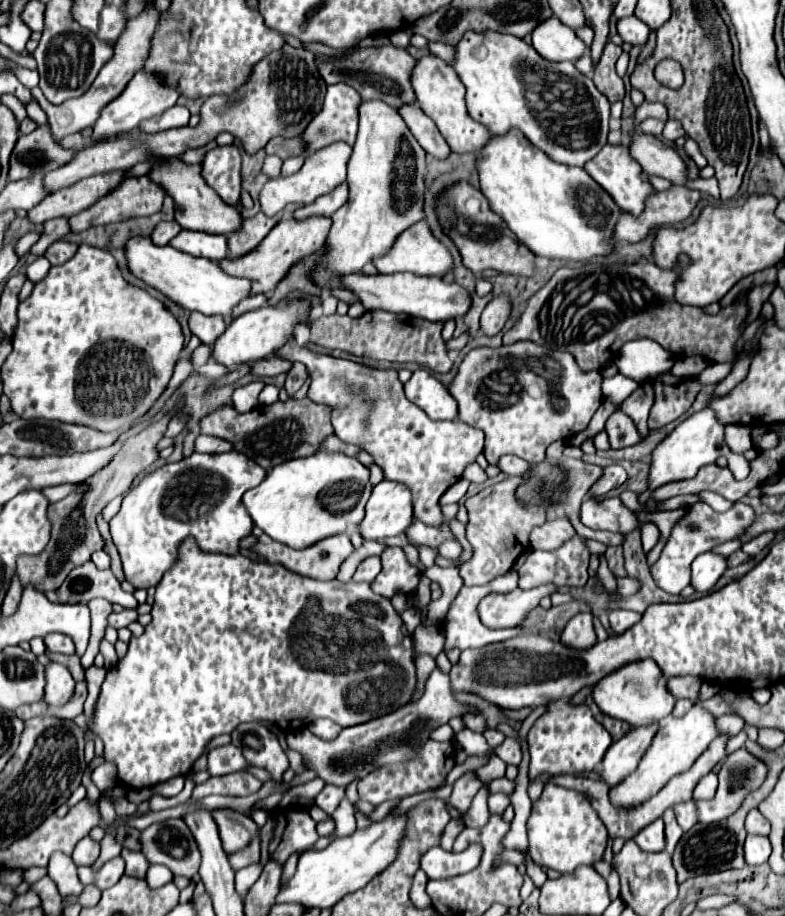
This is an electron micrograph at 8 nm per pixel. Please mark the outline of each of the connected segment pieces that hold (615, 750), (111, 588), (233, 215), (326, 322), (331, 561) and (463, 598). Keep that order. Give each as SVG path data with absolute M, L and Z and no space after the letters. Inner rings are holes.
M658 727L630 729L626 737L610 745L598 769L602 781L608 787L614 787L620 779L624 779L630 771L634 771L634 767L638 765L638 759L644 755L648 743L652 741L654 731L658 731Z
M88 561L74 571L58 591L46 593L52 603L88 603L94 597L102 597L126 609L136 609L138 601L132 593L122 591L120 581L114 577L112 569L98 569L92 561ZM74 571L78 575L74 575Z
M176 157L170 159L150 159L154 163L154 169L150 171L152 179L158 179L168 191L168 195L176 203L176 221L182 225L182 229L192 229L192 231L204 231L204 233L216 233L216 235L230 235L242 227L242 215L236 207L230 207L228 203L222 203L218 199L216 191L210 191L206 187L202 175L200 175L200 165L186 165L178 161Z
M366 311L358 319L352 319L348 315L342 317L338 313L330 317L322 315L310 325L310 329L310 339L316 345L328 349L340 349L370 359L386 359L392 363L418 363L438 373L450 371L452 367L452 361L444 347L444 339L440 335L442 323L430 323L426 319L414 319L408 315L394 315L390 311Z
M346 533L326 537L318 543L314 543L312 547L306 547L306 549L300 549L300 551L290 549L286 545L280 545L280 543L274 543L274 539L270 539L268 535L262 535L262 537L258 537L256 545L250 551L260 555L270 565L284 565L288 571L298 573L302 577L310 577L310 579L316 579L316 581L330 581L330 579L336 579L340 565L352 555L354 547L352 547L350 537Z
M510 569L508 573L496 577L488 585L482 585L482 587L462 587L460 593L458 593L458 597L450 605L450 611L448 611L446 619L444 619L444 629L446 629L446 649L444 651L450 651L452 647L458 647L460 651L464 651L464 649L480 649L480 647L484 647L488 643L498 643L498 641L506 641L510 637L522 635L524 629L520 629L520 627L490 629L490 627L486 627L480 621L480 615L478 615L478 603L480 603L480 599L484 599L486 595L490 595L494 591L512 591L512 589L516 589L516 583L518 583L518 575L516 575L514 569Z

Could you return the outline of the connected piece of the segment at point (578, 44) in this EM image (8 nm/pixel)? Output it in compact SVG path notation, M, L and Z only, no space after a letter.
M556 17L546 19L532 33L532 47L548 61L578 61L586 53L586 45L576 37L576 33L558 23Z

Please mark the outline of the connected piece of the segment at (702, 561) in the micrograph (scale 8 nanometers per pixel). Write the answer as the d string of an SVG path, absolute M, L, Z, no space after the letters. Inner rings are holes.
M702 553L692 563L692 587L696 593L708 593L726 571L726 559L714 553Z

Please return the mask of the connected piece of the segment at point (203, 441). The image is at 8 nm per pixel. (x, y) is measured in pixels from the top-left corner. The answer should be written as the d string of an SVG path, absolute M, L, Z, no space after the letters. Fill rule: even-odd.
M200 435L200 437L194 441L194 451L196 451L196 453L224 453L224 451L232 451L232 447L230 447L230 443L226 443L224 439Z

